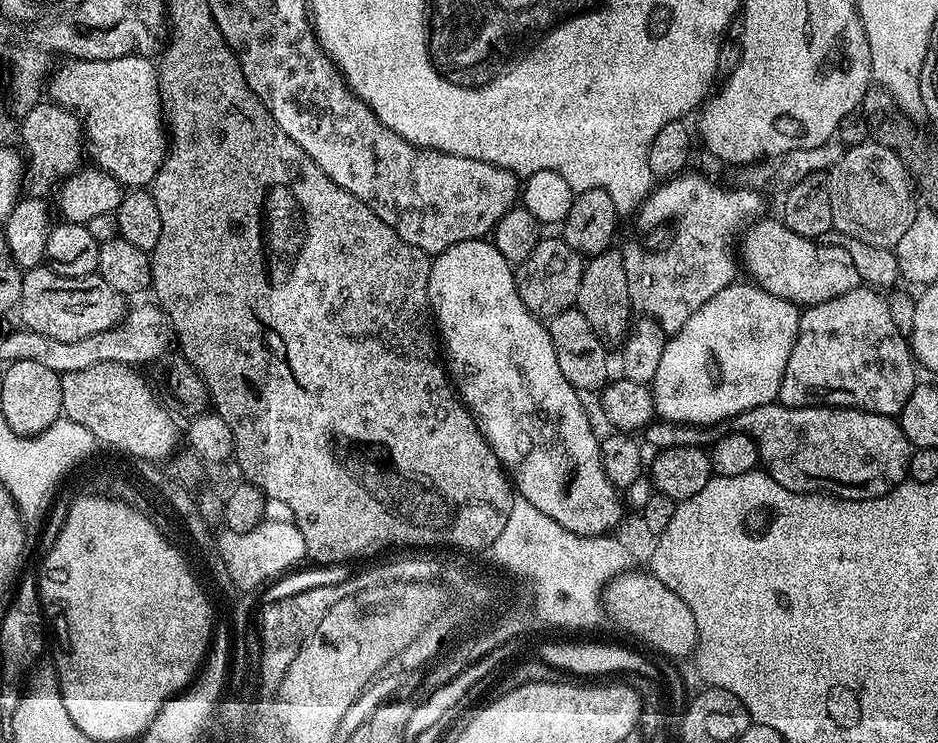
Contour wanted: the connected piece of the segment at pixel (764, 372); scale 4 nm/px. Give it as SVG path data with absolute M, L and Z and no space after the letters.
M734 282L718 290L710 302L690 314L682 330L665 339L658 374L654 374L650 385L657 417L678 423L712 424L728 420L754 406L766 406L779 397L786 362L790 362L790 350L800 329L801 309L755 283L740 283Z

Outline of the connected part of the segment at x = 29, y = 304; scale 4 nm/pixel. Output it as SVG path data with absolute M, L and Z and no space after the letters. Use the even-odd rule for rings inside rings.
M41 266L24 272L18 313L24 323L21 325L29 332L46 334L46 338L54 338L58 342L78 342L120 323L126 315L124 303L124 293L114 290L114 286L98 274L60 276L47 266Z

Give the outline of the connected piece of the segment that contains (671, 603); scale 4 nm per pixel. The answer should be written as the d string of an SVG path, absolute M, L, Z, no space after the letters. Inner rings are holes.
M625 573L618 588L612 588L612 612L616 612L619 620L624 620L626 632L632 638L649 644L661 657L691 657L697 646L696 623L694 614L690 614L690 606L670 590L670 586L662 586L658 578L651 574Z

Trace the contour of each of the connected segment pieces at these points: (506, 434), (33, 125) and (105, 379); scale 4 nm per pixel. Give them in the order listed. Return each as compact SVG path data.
M487 239L458 242L432 260L428 302L438 325L450 379L486 442L500 459L515 491L574 534L611 533L624 512L621 493L604 473L601 441L598 436L596 440L596 432L588 421L588 412L580 401L581 393L566 382L558 367L558 354L554 354L554 342L550 342L545 321L535 316L518 294L513 265Z
M39 102L29 110L20 122L18 139L26 161L23 172L22 188L29 197L40 198L51 193L69 173L81 167L80 148L82 152L82 121L77 113L61 108L55 102Z
M102 362L98 366L90 366L90 370L63 373L60 378L62 412L67 419L73 420L78 426L86 426L86 430L90 430L90 434L94 434L101 445L109 444L120 452L129 452L128 456L137 460L160 462L163 456L171 457L177 447L176 424L168 417L169 409L167 407L164 409L152 397L151 390L136 372L139 371L131 364Z

